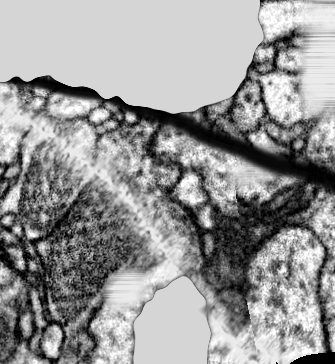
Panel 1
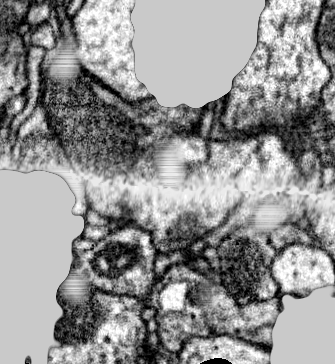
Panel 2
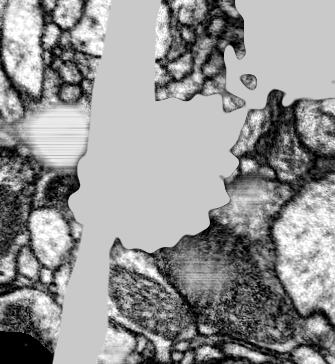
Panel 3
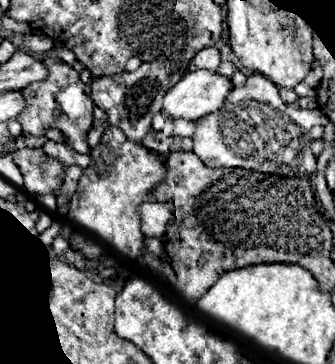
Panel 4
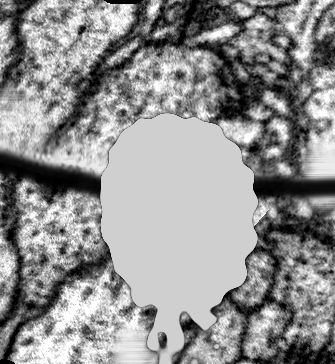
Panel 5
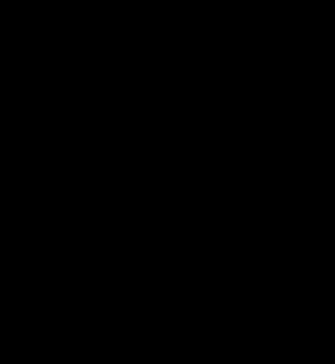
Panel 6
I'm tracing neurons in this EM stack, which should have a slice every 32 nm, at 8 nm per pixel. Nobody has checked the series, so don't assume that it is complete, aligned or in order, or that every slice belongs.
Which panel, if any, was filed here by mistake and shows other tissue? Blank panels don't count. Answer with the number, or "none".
5

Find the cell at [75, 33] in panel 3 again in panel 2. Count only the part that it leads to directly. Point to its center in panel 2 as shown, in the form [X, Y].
[306, 270]

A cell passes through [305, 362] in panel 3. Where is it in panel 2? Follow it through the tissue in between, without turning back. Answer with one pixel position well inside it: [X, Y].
[43, 36]

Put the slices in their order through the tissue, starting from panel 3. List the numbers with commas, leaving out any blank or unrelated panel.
3, 1, 4, 2

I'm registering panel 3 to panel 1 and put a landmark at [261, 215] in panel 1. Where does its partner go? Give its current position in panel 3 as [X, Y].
[276, 124]

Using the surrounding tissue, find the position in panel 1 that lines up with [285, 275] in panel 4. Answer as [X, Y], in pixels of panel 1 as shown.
[107, 309]

